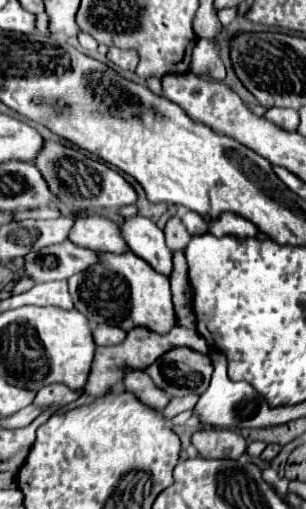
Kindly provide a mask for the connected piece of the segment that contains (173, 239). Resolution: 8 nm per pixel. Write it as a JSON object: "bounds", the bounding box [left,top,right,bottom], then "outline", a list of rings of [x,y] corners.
{"bounds":[164,215,190,251],"outline":[[[174,215],[166,221],[164,235],[166,235],[166,245],[170,245],[170,251],[186,249],[186,243],[190,241],[190,233],[186,231],[186,227],[178,215]]]}

